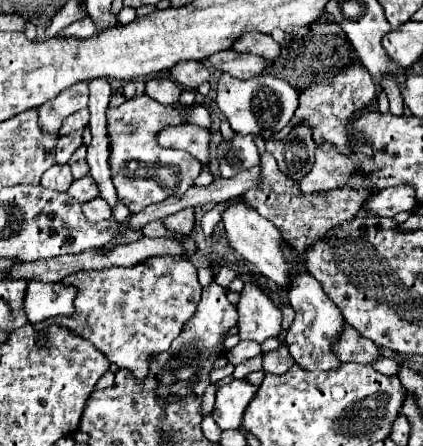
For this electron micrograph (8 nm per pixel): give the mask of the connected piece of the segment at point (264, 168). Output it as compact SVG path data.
M265 152L261 156L261 186L257 190L247 190L243 198L245 202L249 202L249 206L253 206L253 210L257 210L263 218L271 220L279 228L283 240L289 246L293 246L295 250L301 250L301 254L307 254L309 246L325 238L325 234L331 228L353 220L361 210L365 198L369 198L369 194L373 192L375 190L369 190L369 188L363 188L363 190L337 188L337 190L305 194L299 190L299 186L293 180L281 174L275 158L269 152Z

